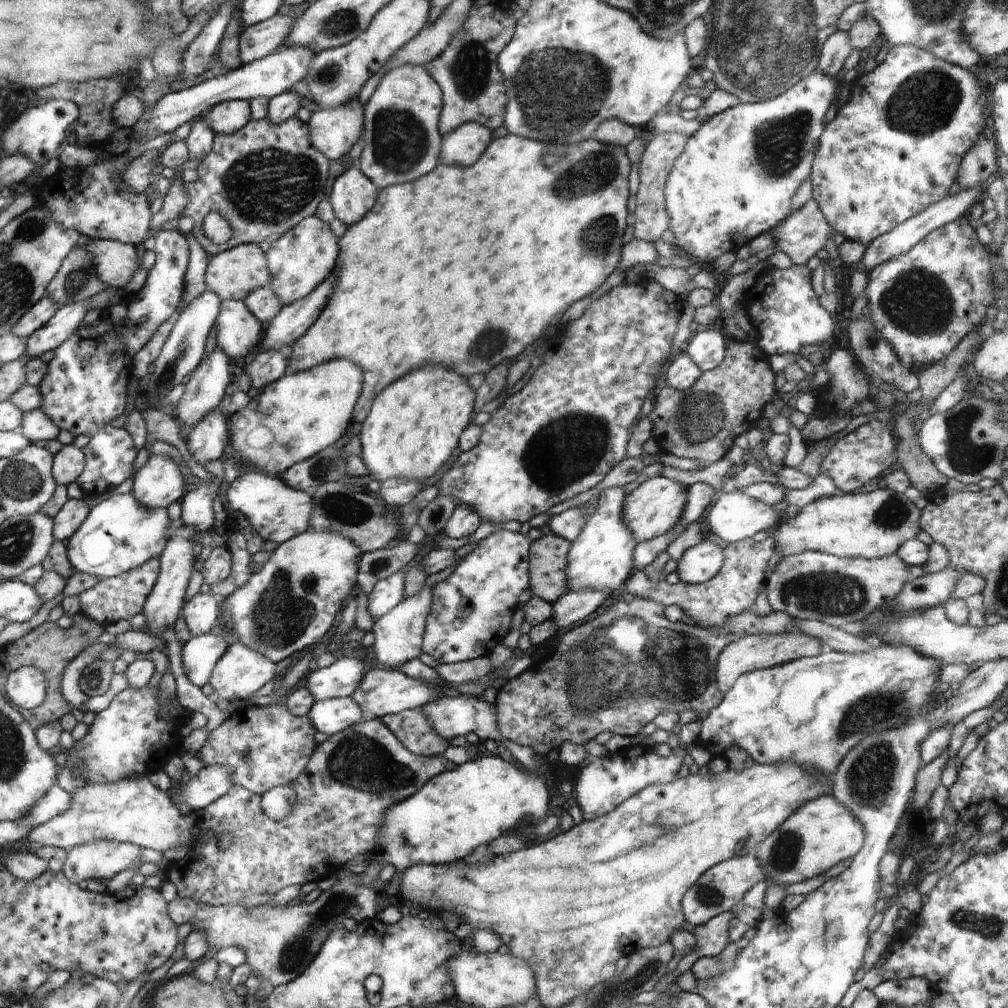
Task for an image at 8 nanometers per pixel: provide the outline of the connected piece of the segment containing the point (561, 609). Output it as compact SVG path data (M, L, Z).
M568 591L553 603L553 620L560 631L570 629L588 619L606 600L609 594L606 591Z

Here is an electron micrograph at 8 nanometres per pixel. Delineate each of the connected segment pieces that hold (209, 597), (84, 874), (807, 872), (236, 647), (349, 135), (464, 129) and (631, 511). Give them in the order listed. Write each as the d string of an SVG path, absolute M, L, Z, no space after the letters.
M198 593L184 605L184 620L193 636L210 632L219 618L219 608L213 594Z
M99 840L76 846L67 852L63 860L63 873L78 885L82 880L110 880L119 872L130 867L138 867L142 859L142 848L134 843L119 843L116 841Z
M824 794L801 804L770 836L758 844L753 852L763 872L762 881L766 882L767 886L774 884L790 888L794 883L823 875L838 862L856 856L863 847L864 837L864 829L859 820L834 795Z
M234 643L212 671L210 684L219 698L232 702L247 700L266 682L273 680L275 664L254 649Z
M358 97L333 109L314 111L307 122L312 146L329 161L342 158L363 134L363 112Z
M475 122L461 124L443 137L440 160L445 165L472 166L494 140L492 133Z
M664 476L645 480L624 499L624 524L631 530L637 543L652 540L672 530L681 519L687 501L688 488Z

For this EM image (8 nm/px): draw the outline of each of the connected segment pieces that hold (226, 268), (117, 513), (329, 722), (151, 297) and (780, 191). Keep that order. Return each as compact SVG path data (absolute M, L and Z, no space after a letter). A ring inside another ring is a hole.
M254 243L236 245L230 250L209 257L207 261L205 272L207 289L217 294L221 301L224 299L242 301L246 294L255 288L270 286L271 274L265 252Z
M130 492L125 495L115 495L89 510L86 520L79 529L68 539L68 558L71 564L71 572L94 575L99 580L122 575L152 557L159 557L167 544L167 528L172 524L168 517L167 508L149 509L135 499Z
M334 697L315 701L307 714L318 732L331 736L364 718L359 705L351 697Z
M163 229L153 237L156 261L148 271L145 285L72 331L69 339L54 350L54 358L38 386L42 396L40 409L58 430L71 432L75 438L80 434L96 435L124 414L134 356L182 304L190 268L188 241L182 233Z
M813 72L806 78L803 78L799 83L791 86L785 93L770 99L769 101L760 101L757 103L738 103L732 108L728 108L724 112L711 116L707 121L701 124L690 137L687 138L684 150L675 158L672 168L670 169L666 186L665 186L665 205L670 222L669 229L672 230L675 236L674 246L679 252L684 252L690 256L695 262L714 263L718 256L726 254L726 252L736 252L742 246L748 245L749 242L764 234L770 232L772 228L776 228L778 224L786 220L786 217L791 213L790 202L792 196L796 194L796 190L810 178L811 166L813 158L817 152L817 146L825 123L829 119L834 109L836 80L825 74Z

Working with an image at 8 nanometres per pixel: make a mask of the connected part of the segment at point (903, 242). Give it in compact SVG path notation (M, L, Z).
M980 185L965 191L954 189L952 193L946 195L936 204L925 208L919 215L914 215L903 223L897 224L890 232L882 233L877 236L867 247L863 254L862 264L866 266L867 273L876 265L884 264L887 260L898 258L913 249L925 236L928 236L933 230L942 228L954 219L962 216L968 216L974 202L982 193Z

